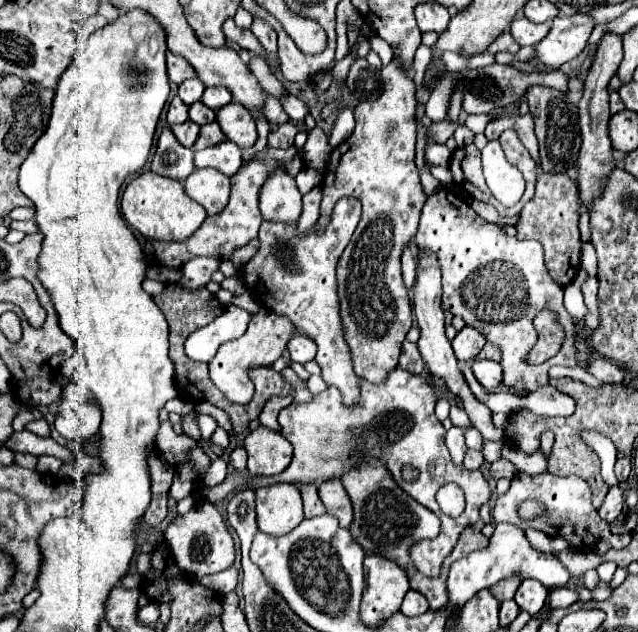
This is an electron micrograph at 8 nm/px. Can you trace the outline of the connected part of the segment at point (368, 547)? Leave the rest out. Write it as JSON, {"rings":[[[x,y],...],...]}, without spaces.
{"rings":[[[378,459],[362,463],[356,469],[344,473],[342,483],[352,499],[352,505],[354,505],[354,521],[350,525],[350,533],[362,545],[364,553],[366,555],[378,553],[378,555],[384,555],[386,559],[398,563],[398,567],[406,569],[408,579],[410,579],[410,587],[420,591],[422,595],[426,595],[430,609],[434,609],[434,611],[446,609],[446,605],[448,605],[446,579],[448,579],[450,565],[454,561],[458,561],[460,557],[466,557],[472,551],[484,549],[488,545],[488,539],[482,533],[472,531],[472,527],[466,527],[466,531],[462,531],[462,535],[458,539],[458,545],[454,547],[452,557],[448,557],[444,561],[442,573],[438,577],[426,577],[414,569],[414,563],[410,559],[410,547],[412,547],[412,543],[418,543],[426,537],[436,537],[440,531],[440,519],[430,509],[416,503],[416,499],[412,499],[406,491],[402,491],[396,485],[396,481],[392,479],[392,475],[388,475],[388,469],[384,467],[384,463],[380,463]]]}

